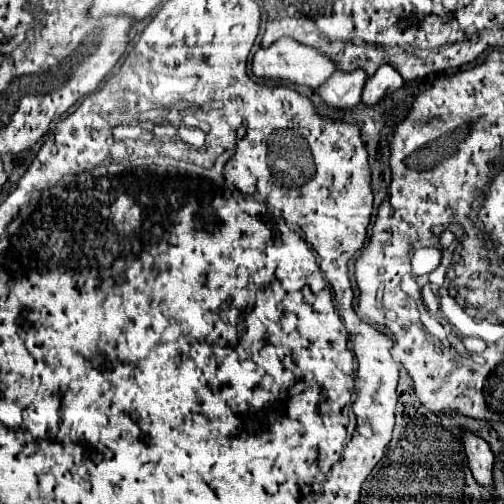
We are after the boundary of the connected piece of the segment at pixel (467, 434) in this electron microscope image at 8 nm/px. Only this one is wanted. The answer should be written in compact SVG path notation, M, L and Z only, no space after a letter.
M463 431L463 447L469 461L469 469L473 471L473 477L477 479L477 483L483 487L491 487L493 485L493 477L491 477L493 453L487 441L483 441L471 431Z

